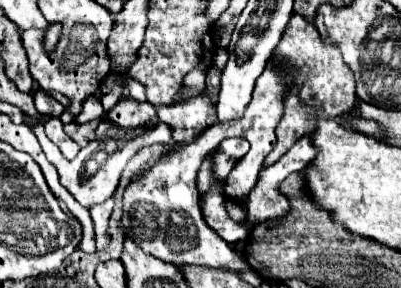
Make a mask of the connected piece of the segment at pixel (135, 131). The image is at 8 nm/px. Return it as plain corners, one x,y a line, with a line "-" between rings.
126,96
126,98
120,98
120,102
114,108
120,108
118,116
112,118
114,114
110,112
110,118
106,122
100,120
100,124
96,128
96,140
90,142
86,148
82,148
74,160
66,160
60,154
60,150
56,150
56,146
46,136
44,126
37,125
32,128
42,150
48,154
48,160
56,166
56,170
60,174
60,184
86,208
90,208
92,204
104,202
106,198
110,198
116,192
124,166
140,148
152,146
156,142
160,142
160,144
164,142
162,140
162,122
156,114
156,108
150,106
150,102
138,102
130,96

